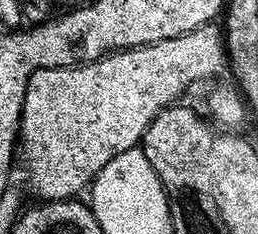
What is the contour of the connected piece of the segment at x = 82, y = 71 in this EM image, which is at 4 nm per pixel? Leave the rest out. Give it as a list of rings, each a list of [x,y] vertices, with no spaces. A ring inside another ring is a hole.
[[[212,21],[185,33],[181,37],[166,39],[160,43],[150,43],[140,47],[128,47],[126,51],[113,51],[102,59],[95,59],[91,63],[83,63],[79,67],[50,67],[33,72],[29,77],[29,85],[25,93],[23,102],[23,114],[19,120],[19,138],[17,140],[18,150],[23,155],[23,179],[27,182],[27,187],[39,201],[50,201],[53,199],[70,199],[79,197],[94,183],[97,173],[117,157],[117,153],[125,153],[125,149],[133,149],[140,146],[143,141],[143,134],[149,129],[153,117],[161,113],[164,108],[172,106],[176,102],[178,95],[183,95],[194,83],[203,83],[206,79],[215,79],[222,71],[228,70],[227,47],[224,43],[224,28],[218,22]]]

